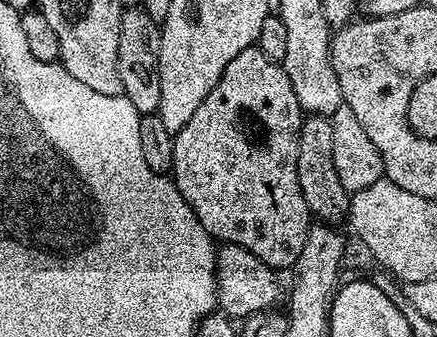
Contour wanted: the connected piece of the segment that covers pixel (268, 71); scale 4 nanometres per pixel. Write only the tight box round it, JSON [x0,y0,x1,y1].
[172,46,312,270]

